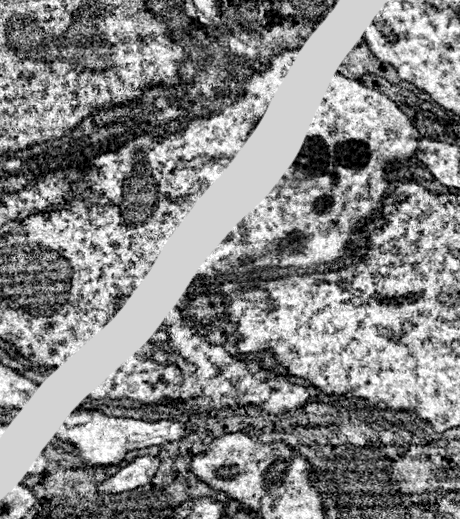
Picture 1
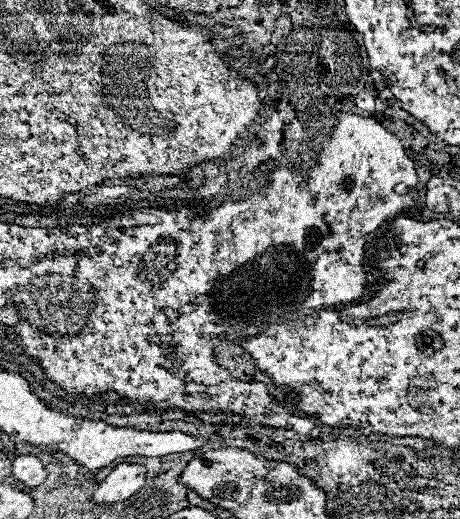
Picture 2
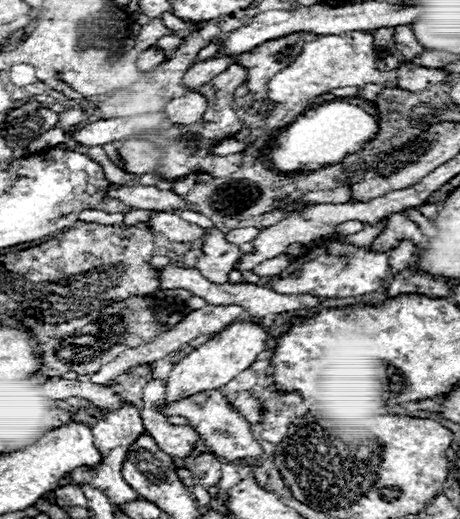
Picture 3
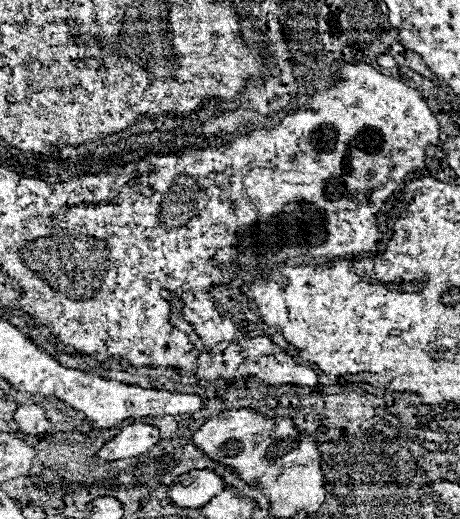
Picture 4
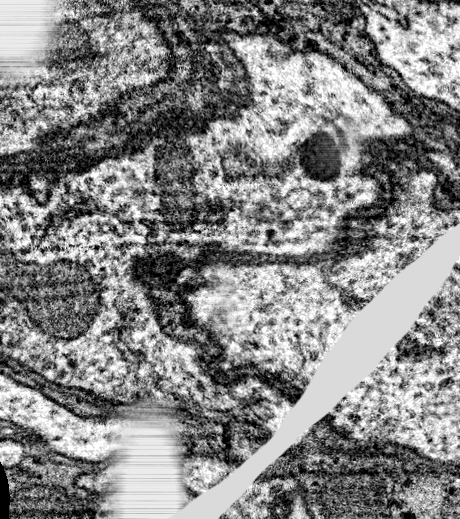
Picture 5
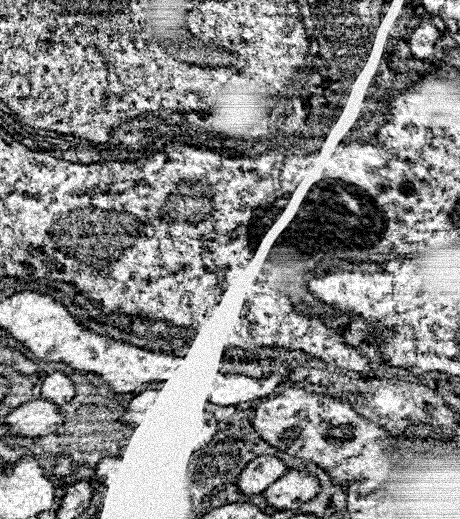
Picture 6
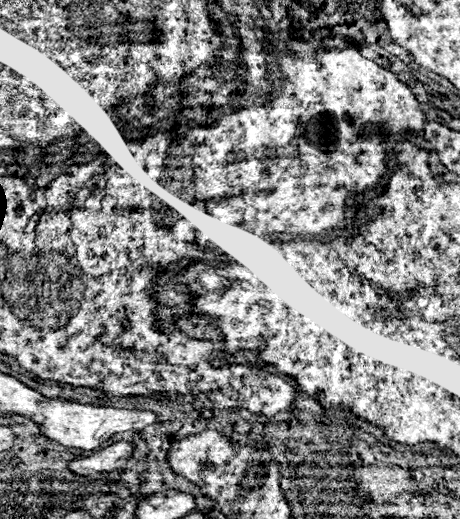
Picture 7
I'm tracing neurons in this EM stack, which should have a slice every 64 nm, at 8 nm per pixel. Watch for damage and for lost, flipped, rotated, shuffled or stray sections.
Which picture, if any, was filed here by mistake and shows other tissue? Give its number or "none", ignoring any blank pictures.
3

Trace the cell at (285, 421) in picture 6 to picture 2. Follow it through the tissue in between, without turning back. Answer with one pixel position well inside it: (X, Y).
(276, 496)

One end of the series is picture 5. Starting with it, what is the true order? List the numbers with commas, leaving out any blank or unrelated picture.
5, 7, 1, 4, 2, 6

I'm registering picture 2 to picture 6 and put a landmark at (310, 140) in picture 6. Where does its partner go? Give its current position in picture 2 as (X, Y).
(265, 206)

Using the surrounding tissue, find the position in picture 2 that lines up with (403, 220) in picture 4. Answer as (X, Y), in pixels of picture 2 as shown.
(378, 262)

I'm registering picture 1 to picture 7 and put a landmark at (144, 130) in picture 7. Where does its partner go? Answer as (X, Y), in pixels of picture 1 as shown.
(95, 137)

